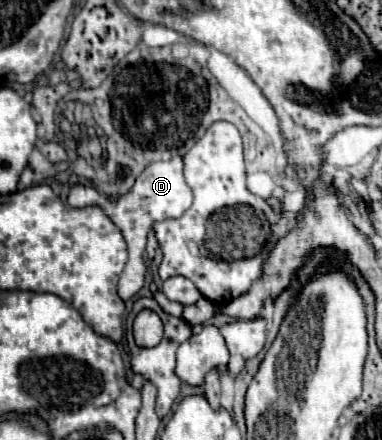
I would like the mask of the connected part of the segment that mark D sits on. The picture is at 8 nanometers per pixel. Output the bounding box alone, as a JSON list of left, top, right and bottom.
[67,156,193,300]

